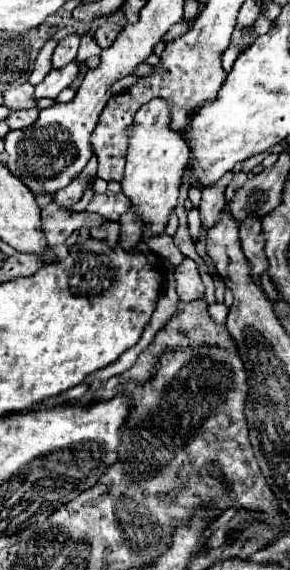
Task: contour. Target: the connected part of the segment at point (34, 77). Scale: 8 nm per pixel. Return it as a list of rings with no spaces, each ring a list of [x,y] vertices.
[[[49,39],[49,41],[43,45],[43,49],[41,49],[37,61],[35,61],[35,69],[33,69],[31,77],[29,77],[29,83],[31,83],[31,85],[37,85],[37,83],[51,71],[51,55],[53,55],[53,49],[55,49],[55,47],[57,47],[57,41],[53,41],[53,39]]]

